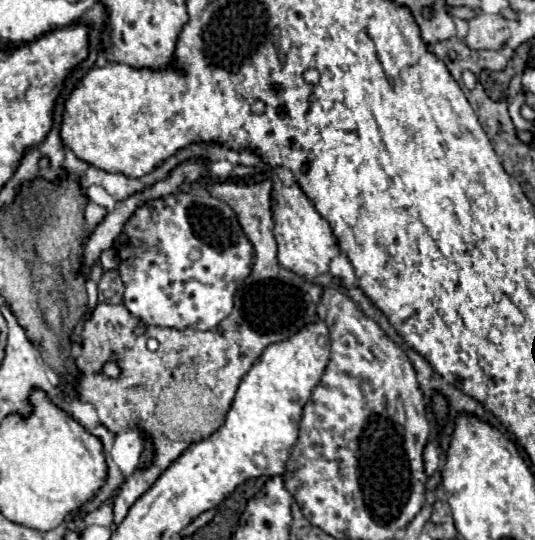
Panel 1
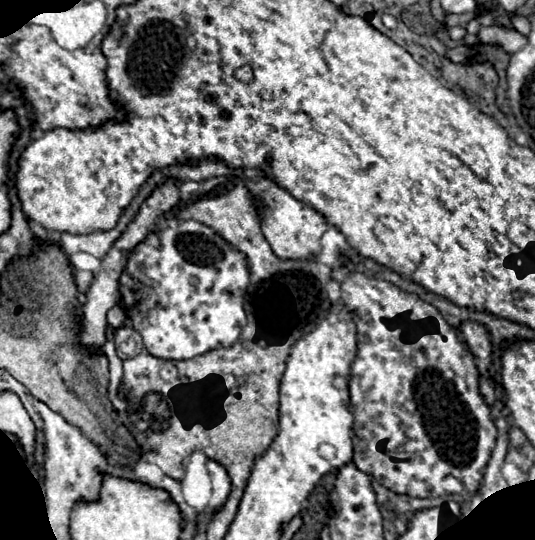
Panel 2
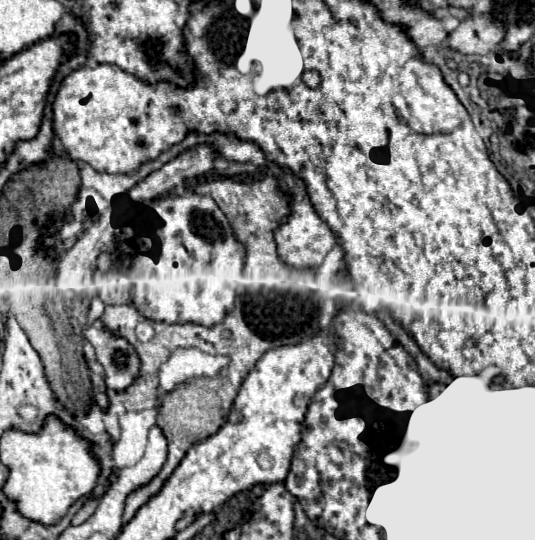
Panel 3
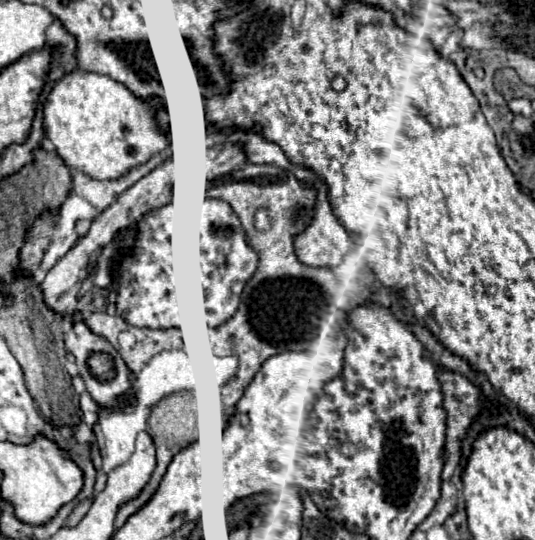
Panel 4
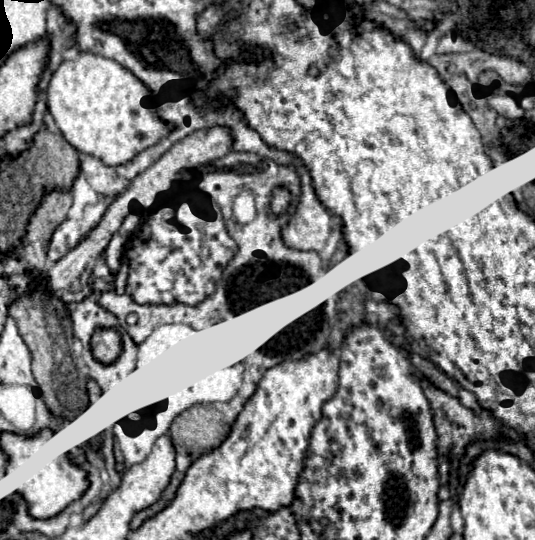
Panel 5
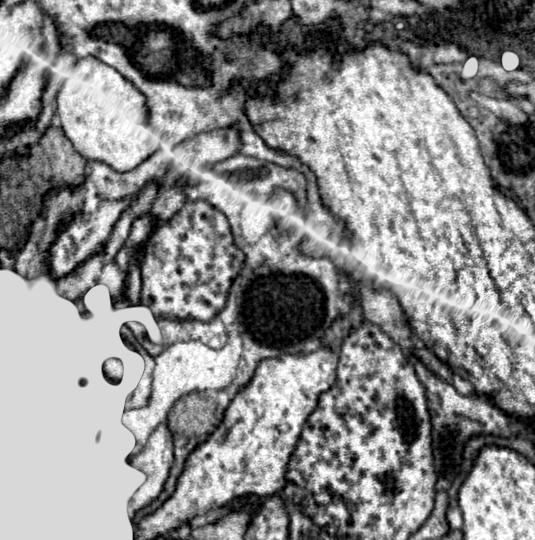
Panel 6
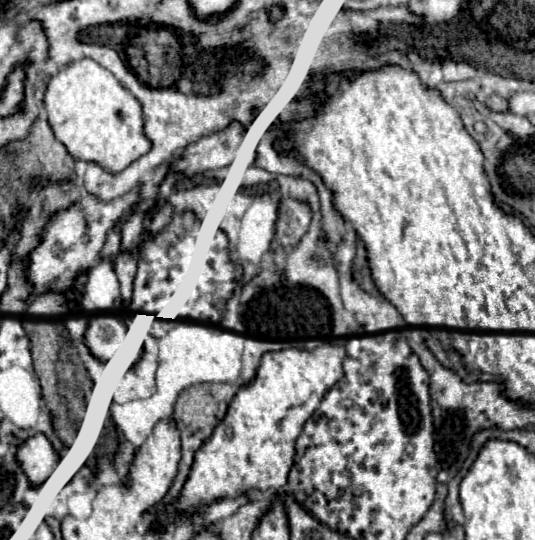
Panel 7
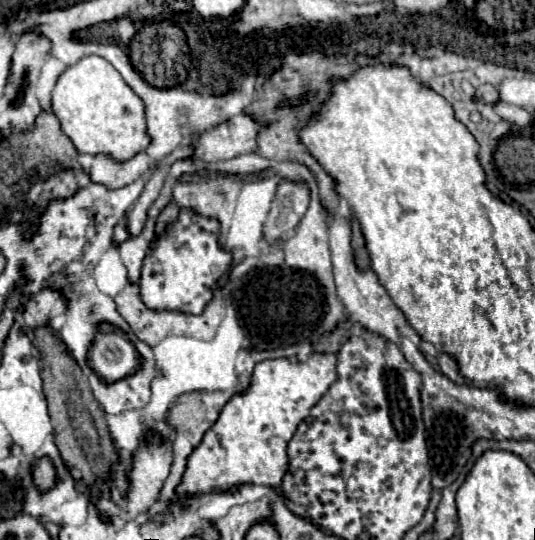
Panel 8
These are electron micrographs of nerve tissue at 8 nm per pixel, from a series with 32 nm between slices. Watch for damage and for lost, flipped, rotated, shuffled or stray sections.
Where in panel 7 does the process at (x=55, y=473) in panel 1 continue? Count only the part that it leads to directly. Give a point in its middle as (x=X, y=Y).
(x=39, y=461)

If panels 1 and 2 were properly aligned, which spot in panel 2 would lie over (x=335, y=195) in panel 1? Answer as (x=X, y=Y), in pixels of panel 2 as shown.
(x=305, y=176)

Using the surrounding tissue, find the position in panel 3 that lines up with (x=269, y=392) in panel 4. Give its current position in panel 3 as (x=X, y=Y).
(x=264, y=388)

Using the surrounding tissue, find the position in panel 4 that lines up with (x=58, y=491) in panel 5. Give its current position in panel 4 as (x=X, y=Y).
(x=49, y=491)

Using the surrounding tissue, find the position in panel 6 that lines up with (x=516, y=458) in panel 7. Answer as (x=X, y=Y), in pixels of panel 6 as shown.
(x=516, y=468)

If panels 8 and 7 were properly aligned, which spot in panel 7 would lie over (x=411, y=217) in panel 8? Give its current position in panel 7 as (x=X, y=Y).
(x=415, y=231)

